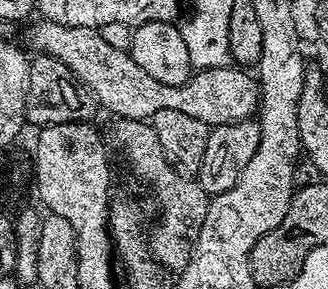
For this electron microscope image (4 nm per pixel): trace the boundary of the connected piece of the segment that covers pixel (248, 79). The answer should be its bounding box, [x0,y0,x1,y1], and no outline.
[24,18,259,128]

